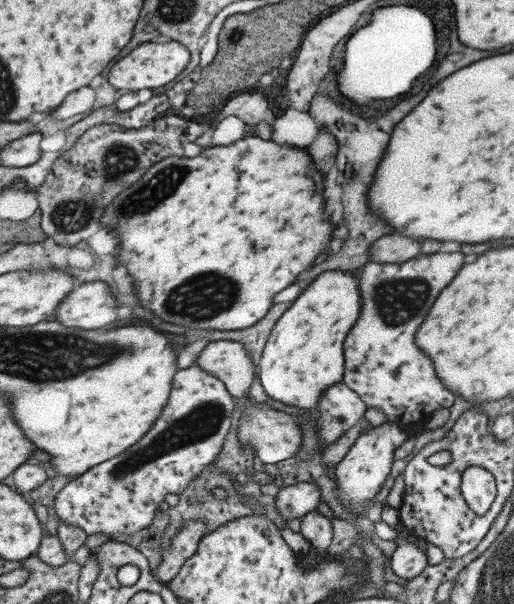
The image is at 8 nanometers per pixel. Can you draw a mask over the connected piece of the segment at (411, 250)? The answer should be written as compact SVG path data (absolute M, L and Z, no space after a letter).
M383 236L373 241L368 250L368 260L374 263L399 264L421 254L419 244L403 236Z

